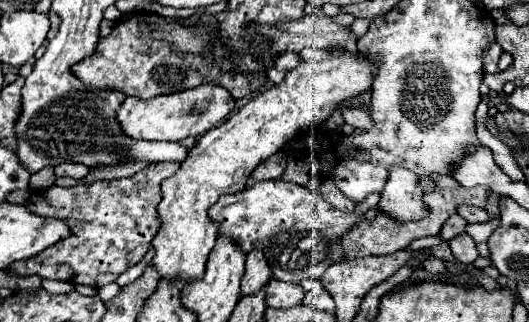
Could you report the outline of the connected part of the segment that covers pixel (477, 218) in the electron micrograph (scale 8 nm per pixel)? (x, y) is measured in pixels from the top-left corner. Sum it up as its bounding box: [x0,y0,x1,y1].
[458,207,490,223]

